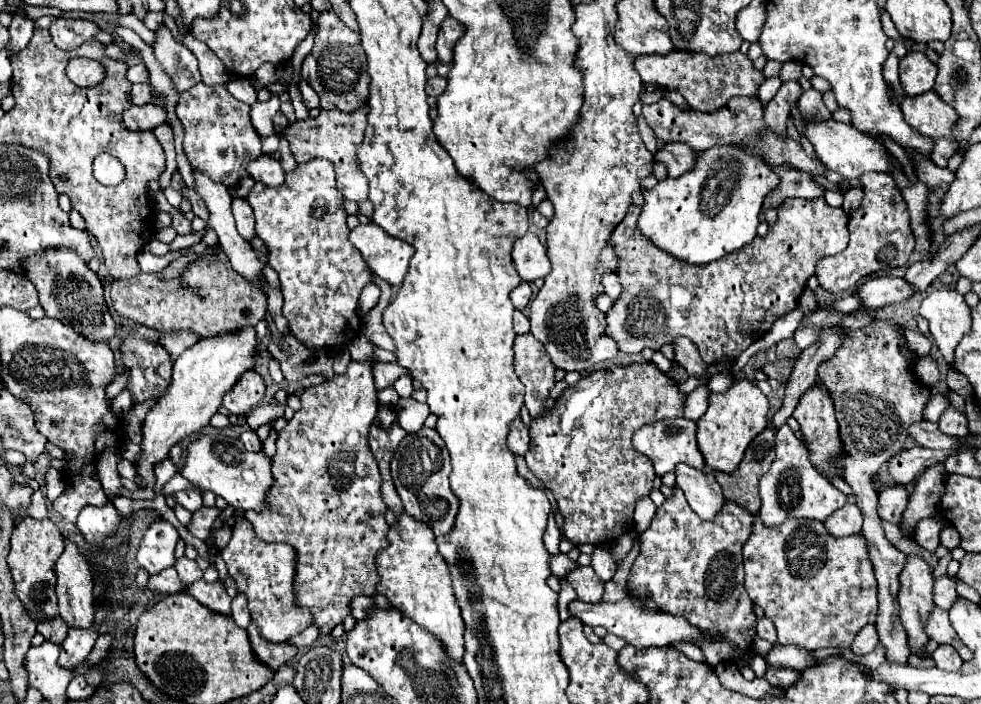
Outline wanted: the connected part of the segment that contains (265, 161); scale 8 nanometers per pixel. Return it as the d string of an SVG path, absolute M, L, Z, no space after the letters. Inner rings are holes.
M270 154L258 156L254 162L250 162L248 170L256 182L262 182L270 188L278 188L284 182L284 170L280 166L280 160L272 158Z

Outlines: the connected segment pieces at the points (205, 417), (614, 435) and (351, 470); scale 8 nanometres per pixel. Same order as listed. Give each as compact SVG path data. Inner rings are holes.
M254 328L240 330L240 334L222 334L212 336L196 342L190 346L182 356L174 362L172 382L162 398L156 400L156 404L150 408L142 422L142 452L140 458L134 462L138 478L138 488L154 486L154 466L168 458L170 448L178 442L182 442L186 436L200 432L200 428L210 424L210 418L218 412L222 404L222 396L232 390L236 380L254 366L254 360L258 356L256 346L256 334Z
M630 364L626 368L612 366L610 370L592 372L576 386L568 386L558 398L554 410L532 420L532 440L526 462L532 474L554 494L564 516L564 532L572 544L608 546L622 534L632 532L634 506L640 498L652 492L652 482L656 478L650 460L632 448L632 436L638 428L650 422L680 418L684 412L684 402L686 396L680 394L676 382L654 364Z
M352 360L346 374L336 374L332 380L302 392L302 408L276 438L276 456L272 462L274 486L270 486L270 494L266 494L266 510L244 512L258 538L264 542L282 542L296 550L294 596L298 606L310 610L312 624L318 626L320 638L328 636L332 628L350 614L348 602L354 596L376 594L376 582L380 578L376 574L374 558L378 550L388 546L386 532L390 526L384 520L386 504L380 496L382 478L368 448L368 430L378 410L372 376L374 364L376 360Z

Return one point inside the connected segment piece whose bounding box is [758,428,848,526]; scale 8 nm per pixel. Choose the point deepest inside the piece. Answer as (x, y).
(792, 488)

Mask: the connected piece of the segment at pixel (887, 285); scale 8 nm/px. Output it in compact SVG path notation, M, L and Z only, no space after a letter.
M880 276L864 282L856 290L864 308L882 308L888 304L898 304L912 298L916 292L904 278Z

